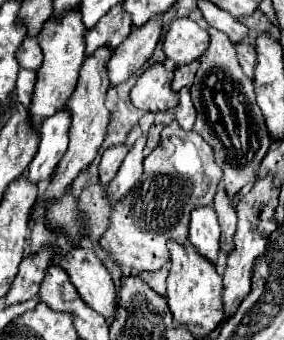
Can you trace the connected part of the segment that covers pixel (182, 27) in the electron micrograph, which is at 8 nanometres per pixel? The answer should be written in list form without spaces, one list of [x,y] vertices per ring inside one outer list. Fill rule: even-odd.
[[[177,18],[169,24],[163,40],[163,52],[177,66],[197,60],[209,48],[209,34],[197,22]]]

